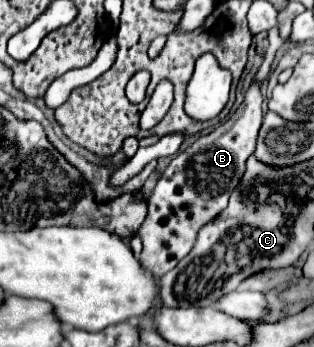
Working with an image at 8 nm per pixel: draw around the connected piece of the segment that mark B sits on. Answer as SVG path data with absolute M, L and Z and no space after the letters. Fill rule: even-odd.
M252 84L244 102L230 116L230 120L200 136L184 152L176 154L162 172L148 198L146 220L138 228L138 236L144 246L140 252L140 264L156 280L170 272L192 250L200 228L228 206L230 194L236 190L242 174L246 172L246 160L254 154L260 126L262 94L260 86Z

